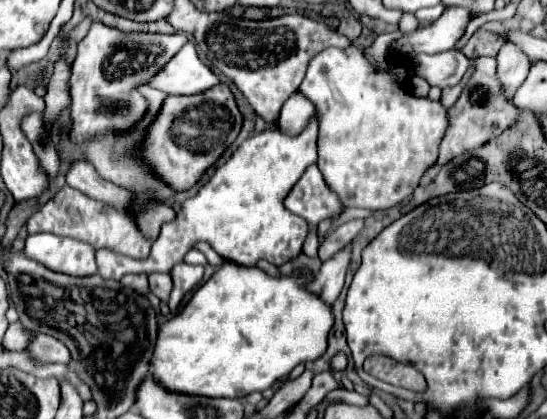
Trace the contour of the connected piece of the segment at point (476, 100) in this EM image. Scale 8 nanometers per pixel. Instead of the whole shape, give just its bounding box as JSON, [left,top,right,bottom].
[437,56,519,166]

